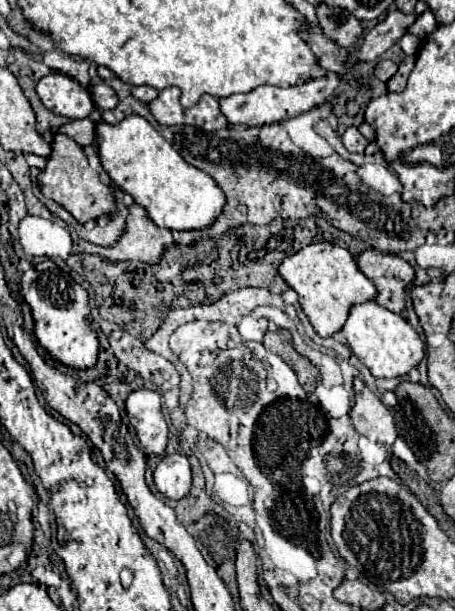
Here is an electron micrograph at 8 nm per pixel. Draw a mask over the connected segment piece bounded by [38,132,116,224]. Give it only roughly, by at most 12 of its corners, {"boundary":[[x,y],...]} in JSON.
{"boundary":[[56,132],[40,192],[80,224],[116,210],[112,188]]}

